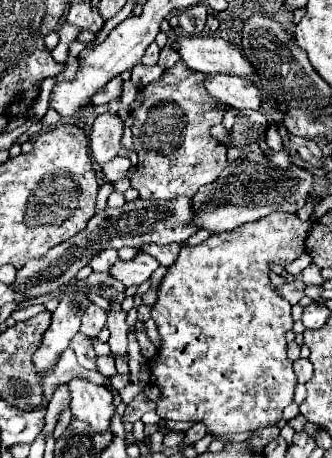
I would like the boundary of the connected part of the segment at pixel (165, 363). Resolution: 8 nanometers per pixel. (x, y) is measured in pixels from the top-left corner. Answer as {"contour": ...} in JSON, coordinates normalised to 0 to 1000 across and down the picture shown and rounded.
{"contour":[[[816,463],[786,480],[744,485],[678,511],[642,511],[599,537],[545,541],[533,572],[509,581],[485,611],[473,659],[455,672],[455,694],[491,742],[479,786],[455,803],[455,838],[491,856],[491,869],[473,878],[473,904],[491,917],[605,921],[642,952],[762,943],[846,917],[846,900],[883,878],[883,852],[895,843],[858,742],[883,694],[877,664],[840,646],[810,611],[810,594],[816,576],[858,581],[919,550],[919,520],[937,493],[943,480],[913,485],[895,467]]]}

